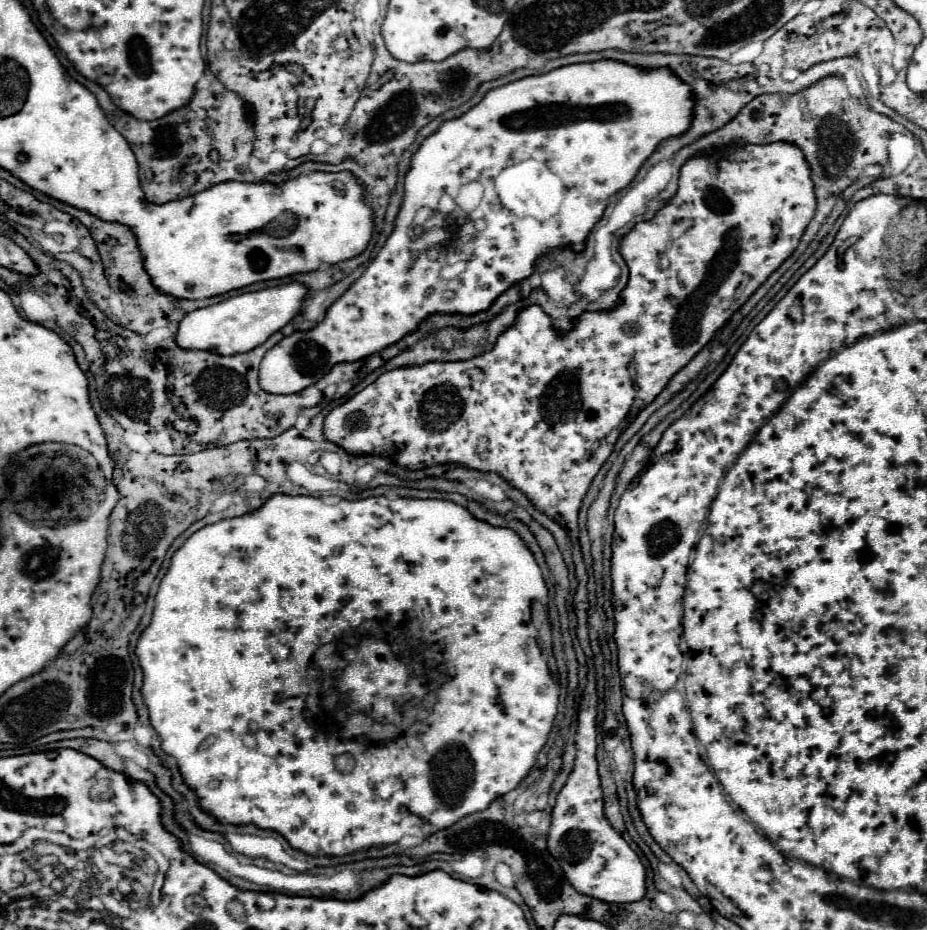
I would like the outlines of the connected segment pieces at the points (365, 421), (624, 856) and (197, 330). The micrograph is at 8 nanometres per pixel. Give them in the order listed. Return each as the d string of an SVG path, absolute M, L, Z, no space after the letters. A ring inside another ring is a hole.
M775 142L769 146L735 148L735 150L727 150L725 156L721 154L721 158L715 158L715 156L691 158L681 168L679 190L673 196L673 200L663 210L659 210L651 222L639 222L621 240L619 250L629 266L629 284L621 292L623 302L617 308L613 308L609 312L585 312L577 320L577 326L573 332L569 332L567 336L557 336L551 328L549 316L543 314L543 310L539 306L529 306L529 308L521 310L517 316L517 322L507 332L503 332L499 336L499 340L491 352L485 352L485 354L471 358L471 360L429 362L425 366L397 368L397 370L381 374L371 386L367 386L365 390L355 394L351 400L347 400L345 404L341 404L329 412L329 416L325 418L323 436L327 442L343 448L347 454L353 454L353 456L363 456L363 454L373 454L373 456L383 456L383 458L393 456L391 460L407 470L423 470L423 468L431 468L437 464L461 464L461 466L465 464L467 468L473 468L479 472L497 472L501 478L505 478L509 482L511 488L521 490L539 512L547 514L551 520L559 522L559 526L563 526L567 530L567 534L575 546L573 560L575 560L575 574L579 580L579 586L577 586L577 592L573 598L573 606L575 606L575 614L579 618L579 628L583 628L583 618L587 616L585 612L587 612L589 604L587 604L587 572L583 568L583 560L581 560L579 544L577 544L577 538L579 538L577 514L579 514L583 496L585 496L591 480L595 478L599 468L605 464L605 460L613 452L613 446L615 446L619 434L631 424L631 420L639 414L639 410L643 410L647 404L651 404L661 394L661 390L667 386L667 382L681 368L685 368L697 352L701 352L713 340L713 336L747 302L747 298L793 254L793 250L797 248L797 244L805 232L805 226L813 218L813 212L815 212L815 194L813 194L809 164L805 162L801 150L789 142Z
M587 692L581 700L577 716L575 766L565 786L557 794L557 802L551 812L547 850L559 862L571 886L575 886L575 890L579 890L581 894L617 904L637 902L645 896L645 866L641 864L639 856L631 850L631 846L623 840L623 836L617 834L603 816L603 796L595 760L597 750L595 716L597 716L597 696L593 692Z
M291 282L277 288L265 288L257 292L239 294L219 304L199 308L187 314L183 322L179 322L175 342L177 346L183 346L185 350L209 350L223 356L249 352L255 346L263 344L271 334L281 330L299 312L305 294L307 294L307 288L303 284Z

